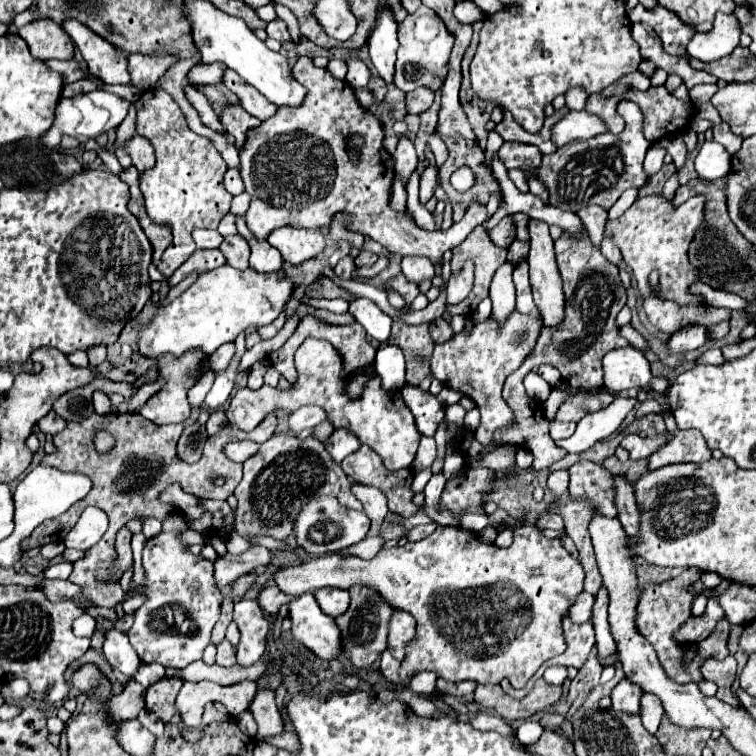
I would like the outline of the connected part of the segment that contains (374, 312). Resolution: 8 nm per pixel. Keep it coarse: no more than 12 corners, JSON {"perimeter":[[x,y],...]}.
{"perimeter":[[368,299],[350,303],[350,313],[380,343],[394,319]]}

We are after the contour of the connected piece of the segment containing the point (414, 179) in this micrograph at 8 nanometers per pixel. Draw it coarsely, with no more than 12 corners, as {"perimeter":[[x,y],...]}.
{"perimeter":[[415,170],[406,187],[407,209],[418,227],[438,228],[419,200],[420,178]]}

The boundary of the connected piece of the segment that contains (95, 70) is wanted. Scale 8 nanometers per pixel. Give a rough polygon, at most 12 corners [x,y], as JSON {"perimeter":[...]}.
{"perimeter":[[78,19],[62,27],[92,75],[104,83],[130,83],[128,57]]}

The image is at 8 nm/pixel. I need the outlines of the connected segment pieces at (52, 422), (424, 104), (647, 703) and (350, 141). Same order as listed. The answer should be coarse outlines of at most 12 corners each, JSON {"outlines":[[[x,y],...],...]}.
{"outlines":[[[54,411],[38,421],[44,435],[56,435],[66,429],[66,421]],[[418,87],[406,95],[408,113],[422,113],[434,101],[434,91]],[[642,695],[642,725],[656,733],[664,711],[656,695]],[[348,135],[346,151],[352,163],[360,163],[364,135]]]}

